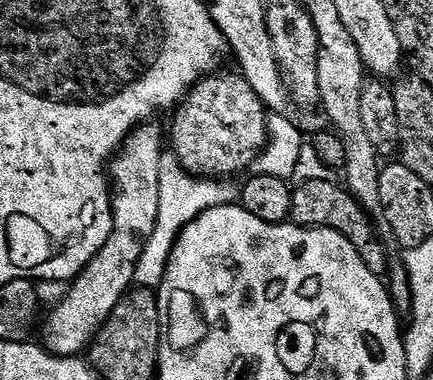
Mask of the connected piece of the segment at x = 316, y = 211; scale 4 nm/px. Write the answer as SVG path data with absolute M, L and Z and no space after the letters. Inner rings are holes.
M314 179L314 183L302 183L296 185L292 190L292 216L291 224L302 225L306 229L333 229L338 231L362 255L362 263L370 267L370 271L375 277L383 278L390 268L390 256L388 249L380 242L380 237L376 234L376 229L371 225L369 214L364 208L352 198L351 193L343 184L336 185L335 180L323 181Z

